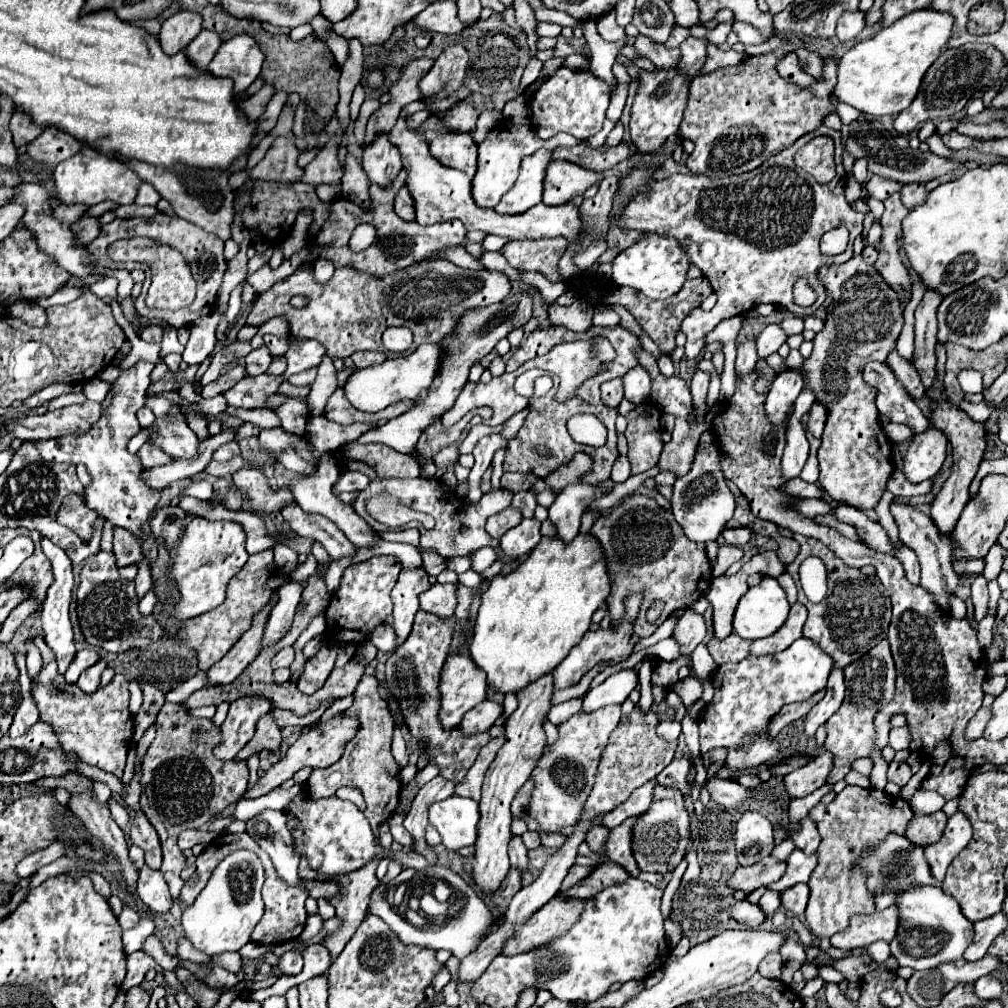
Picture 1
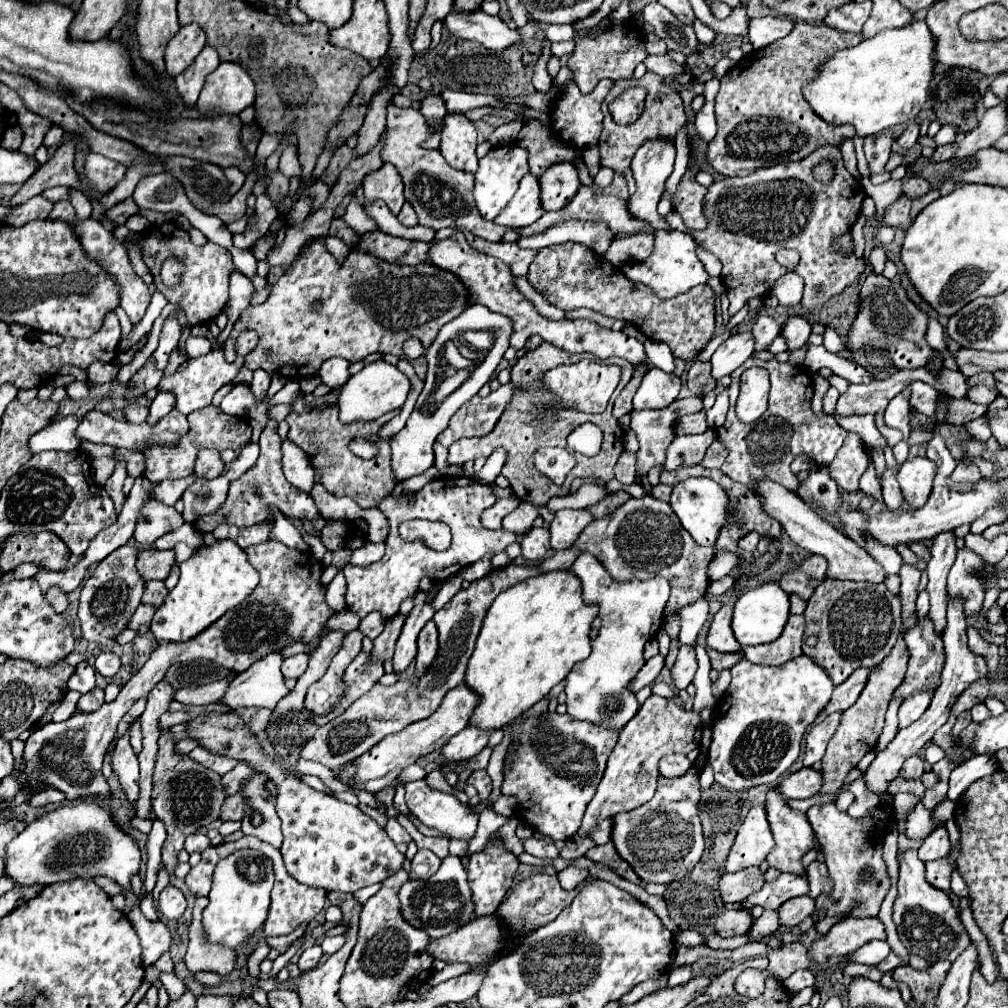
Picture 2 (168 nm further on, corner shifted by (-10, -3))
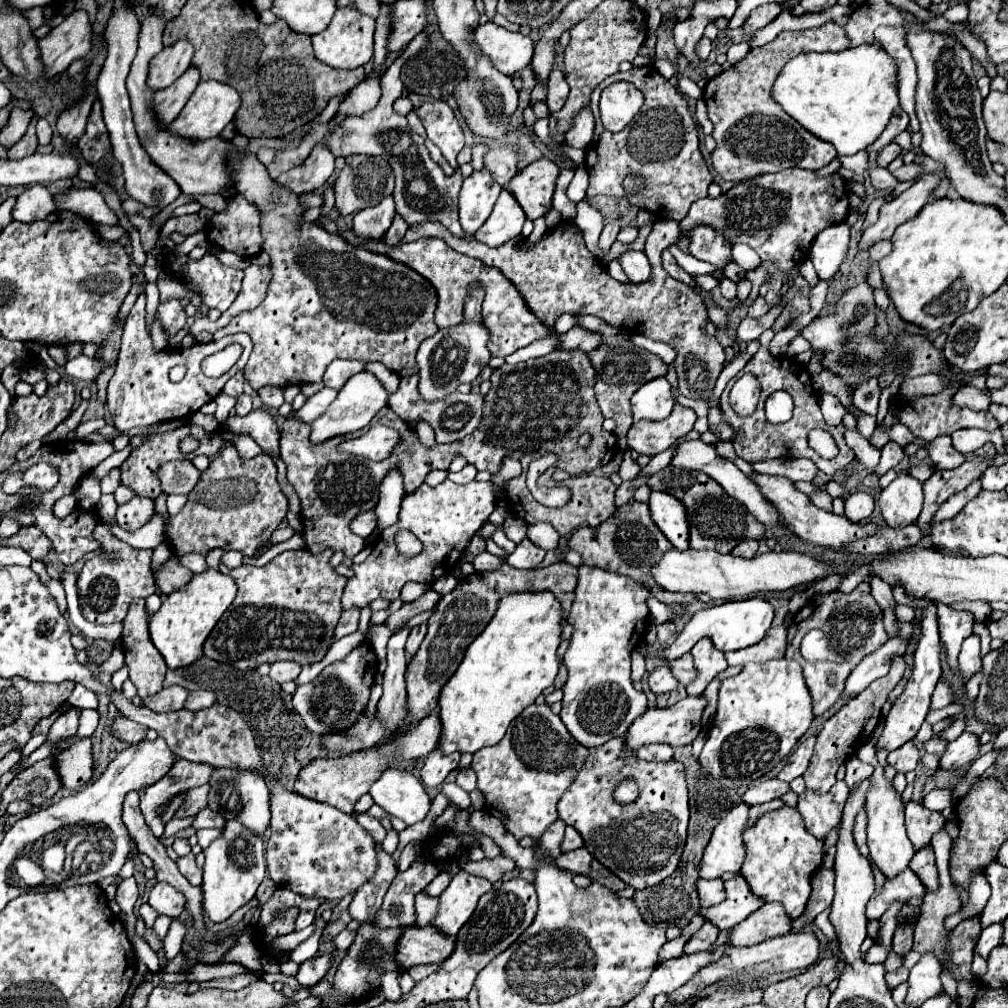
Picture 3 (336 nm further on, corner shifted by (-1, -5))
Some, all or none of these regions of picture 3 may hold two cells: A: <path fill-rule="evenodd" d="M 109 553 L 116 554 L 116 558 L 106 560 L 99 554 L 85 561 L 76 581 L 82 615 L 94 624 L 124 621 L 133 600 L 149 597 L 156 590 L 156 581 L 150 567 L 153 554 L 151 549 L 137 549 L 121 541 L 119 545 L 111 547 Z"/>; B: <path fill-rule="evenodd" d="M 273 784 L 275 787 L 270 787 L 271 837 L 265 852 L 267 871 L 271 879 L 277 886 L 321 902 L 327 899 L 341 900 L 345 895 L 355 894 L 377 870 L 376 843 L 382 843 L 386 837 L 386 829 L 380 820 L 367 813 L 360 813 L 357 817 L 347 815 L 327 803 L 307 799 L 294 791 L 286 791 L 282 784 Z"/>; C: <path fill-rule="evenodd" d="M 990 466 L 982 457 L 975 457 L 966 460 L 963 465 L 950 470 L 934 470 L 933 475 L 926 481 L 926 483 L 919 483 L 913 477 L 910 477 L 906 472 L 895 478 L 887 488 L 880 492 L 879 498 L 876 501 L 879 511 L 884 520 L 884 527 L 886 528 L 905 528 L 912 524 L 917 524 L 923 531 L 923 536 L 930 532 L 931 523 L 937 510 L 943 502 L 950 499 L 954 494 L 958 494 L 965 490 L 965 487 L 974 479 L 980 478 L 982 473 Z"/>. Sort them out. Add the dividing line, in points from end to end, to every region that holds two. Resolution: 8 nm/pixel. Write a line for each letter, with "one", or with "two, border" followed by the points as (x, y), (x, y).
A: one
B: two, border (355, 817), (356, 822), (376, 842)
C: two, border (922, 484), (923, 504), (916, 523)

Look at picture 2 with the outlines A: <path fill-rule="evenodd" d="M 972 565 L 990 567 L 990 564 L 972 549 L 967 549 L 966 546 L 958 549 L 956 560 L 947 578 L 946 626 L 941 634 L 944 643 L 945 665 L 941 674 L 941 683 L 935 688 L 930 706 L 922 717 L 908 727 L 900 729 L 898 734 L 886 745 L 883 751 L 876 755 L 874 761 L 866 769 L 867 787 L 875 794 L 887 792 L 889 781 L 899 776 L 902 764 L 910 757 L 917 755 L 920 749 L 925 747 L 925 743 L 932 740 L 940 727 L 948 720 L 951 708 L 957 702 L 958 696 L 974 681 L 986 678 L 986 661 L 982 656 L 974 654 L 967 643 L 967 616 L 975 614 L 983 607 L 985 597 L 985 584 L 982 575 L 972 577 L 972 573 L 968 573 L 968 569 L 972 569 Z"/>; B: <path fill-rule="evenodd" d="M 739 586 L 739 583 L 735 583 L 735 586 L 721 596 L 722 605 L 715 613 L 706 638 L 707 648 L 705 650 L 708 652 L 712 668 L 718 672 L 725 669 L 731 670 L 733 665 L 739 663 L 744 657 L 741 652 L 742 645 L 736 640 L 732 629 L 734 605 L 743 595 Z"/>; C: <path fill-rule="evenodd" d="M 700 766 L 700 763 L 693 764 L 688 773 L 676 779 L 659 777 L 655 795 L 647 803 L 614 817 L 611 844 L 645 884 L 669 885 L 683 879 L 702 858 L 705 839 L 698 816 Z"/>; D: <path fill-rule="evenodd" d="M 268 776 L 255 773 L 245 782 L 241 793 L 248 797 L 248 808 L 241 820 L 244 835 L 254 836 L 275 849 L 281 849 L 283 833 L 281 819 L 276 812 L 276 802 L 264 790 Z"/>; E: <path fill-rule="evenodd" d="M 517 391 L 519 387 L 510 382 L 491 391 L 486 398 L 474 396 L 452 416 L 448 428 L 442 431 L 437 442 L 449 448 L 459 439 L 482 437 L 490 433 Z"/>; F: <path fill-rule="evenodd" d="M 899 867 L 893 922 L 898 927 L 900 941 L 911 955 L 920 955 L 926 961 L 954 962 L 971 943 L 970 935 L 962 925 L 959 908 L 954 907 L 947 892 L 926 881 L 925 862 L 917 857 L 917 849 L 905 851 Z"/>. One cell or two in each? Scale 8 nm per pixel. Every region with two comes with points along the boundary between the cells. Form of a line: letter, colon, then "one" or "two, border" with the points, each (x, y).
A: two, border (947, 596), (958, 595), (962, 599), (966, 616)
B: two, border (707, 648), (710, 647), (717, 651), (729, 653), (732, 651), (740, 652)
C: one
D: one
E: one
F: one

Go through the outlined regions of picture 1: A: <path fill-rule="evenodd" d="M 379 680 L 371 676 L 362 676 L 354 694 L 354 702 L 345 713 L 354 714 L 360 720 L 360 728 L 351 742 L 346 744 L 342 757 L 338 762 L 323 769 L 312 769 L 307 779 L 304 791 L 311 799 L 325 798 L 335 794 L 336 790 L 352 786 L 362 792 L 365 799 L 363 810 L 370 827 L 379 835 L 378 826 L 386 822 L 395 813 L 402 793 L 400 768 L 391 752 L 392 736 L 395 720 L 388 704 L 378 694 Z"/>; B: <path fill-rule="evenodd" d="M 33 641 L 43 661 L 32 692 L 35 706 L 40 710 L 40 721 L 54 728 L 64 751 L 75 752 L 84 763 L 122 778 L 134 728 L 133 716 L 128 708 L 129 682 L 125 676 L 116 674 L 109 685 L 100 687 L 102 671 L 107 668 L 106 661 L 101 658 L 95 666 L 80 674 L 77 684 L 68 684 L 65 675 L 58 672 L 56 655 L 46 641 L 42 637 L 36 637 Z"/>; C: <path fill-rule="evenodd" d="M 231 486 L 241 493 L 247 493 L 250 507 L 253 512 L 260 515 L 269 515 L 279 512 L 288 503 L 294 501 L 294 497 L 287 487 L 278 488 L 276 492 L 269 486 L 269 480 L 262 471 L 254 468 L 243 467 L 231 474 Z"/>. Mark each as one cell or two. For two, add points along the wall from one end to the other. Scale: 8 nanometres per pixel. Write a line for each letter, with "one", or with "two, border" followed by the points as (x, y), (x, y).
A: one
B: two, border (77, 684), (85, 693), (91, 693), (97, 690), (99, 686)
C: one

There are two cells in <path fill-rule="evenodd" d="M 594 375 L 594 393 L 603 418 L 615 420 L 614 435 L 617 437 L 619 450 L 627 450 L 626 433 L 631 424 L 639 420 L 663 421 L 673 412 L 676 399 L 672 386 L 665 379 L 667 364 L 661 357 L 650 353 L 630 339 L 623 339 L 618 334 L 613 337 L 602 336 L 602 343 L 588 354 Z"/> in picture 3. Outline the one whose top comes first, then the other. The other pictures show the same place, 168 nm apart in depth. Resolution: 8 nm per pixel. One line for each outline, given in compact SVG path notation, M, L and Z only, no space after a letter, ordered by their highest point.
M618 334L613 337L602 336L602 343L588 354L589 362L592 363L594 375L594 393L596 401L600 407L603 418L615 420L614 435L617 437L619 450L627 450L626 433L631 428L632 407L630 399L644 383L649 383L652 379L665 377L667 375L667 364L661 357L650 353L642 347L636 347L636 344L630 339L623 339Z
M665 377L652 379L635 391L630 399L632 421L663 421L673 412L675 401L672 386Z

